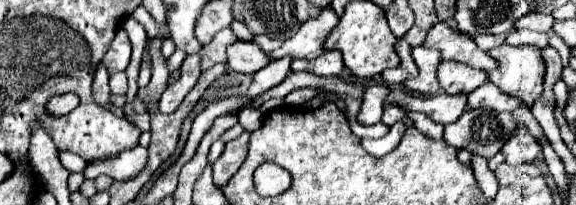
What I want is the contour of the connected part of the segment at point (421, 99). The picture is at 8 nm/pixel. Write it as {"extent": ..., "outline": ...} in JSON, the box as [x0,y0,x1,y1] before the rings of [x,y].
{"extent":[386,90,466,124],"outline":[[[392,90],[386,98],[386,104],[398,104],[408,112],[418,110],[438,124],[450,124],[456,122],[456,118],[466,110],[466,94],[418,96],[404,90]]]}

